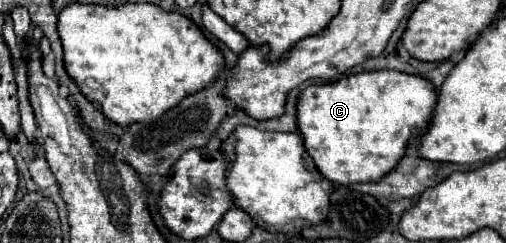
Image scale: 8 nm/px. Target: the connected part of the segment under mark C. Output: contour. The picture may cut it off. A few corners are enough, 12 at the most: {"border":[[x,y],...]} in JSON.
{"border":[[392,69],[310,85],[318,171],[378,181],[432,125],[432,81]]}

